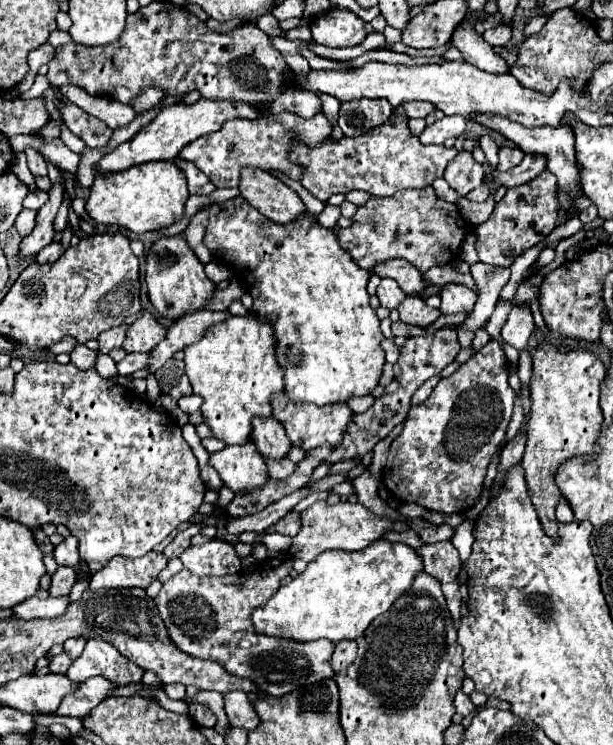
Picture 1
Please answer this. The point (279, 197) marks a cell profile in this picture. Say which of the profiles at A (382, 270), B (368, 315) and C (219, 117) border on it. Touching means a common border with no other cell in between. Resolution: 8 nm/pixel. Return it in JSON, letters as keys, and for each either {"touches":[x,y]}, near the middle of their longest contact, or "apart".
{"A":"apart","B":{"touches":[265,216]},"C":"apart"}

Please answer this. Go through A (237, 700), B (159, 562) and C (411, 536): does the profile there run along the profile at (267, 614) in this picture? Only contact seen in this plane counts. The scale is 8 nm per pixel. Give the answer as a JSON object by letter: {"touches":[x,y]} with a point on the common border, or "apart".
{"A":"apart","B":"apart","C":{"touches":[400,542]}}

